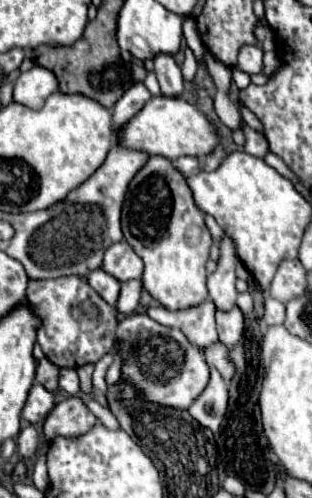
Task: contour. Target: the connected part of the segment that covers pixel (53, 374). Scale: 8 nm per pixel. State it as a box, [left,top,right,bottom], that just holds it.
[37,359,59,391]

